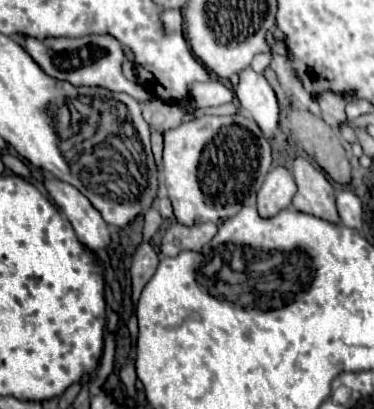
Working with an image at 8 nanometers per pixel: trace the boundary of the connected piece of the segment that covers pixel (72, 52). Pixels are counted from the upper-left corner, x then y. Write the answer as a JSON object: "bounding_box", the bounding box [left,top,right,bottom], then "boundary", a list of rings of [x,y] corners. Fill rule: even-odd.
{"bounding_box":[23,36,151,102],"boundary":[[[23,36],[23,48],[41,66],[45,74],[57,80],[67,80],[73,86],[101,86],[111,92],[125,92],[139,102],[151,100],[149,92],[121,74],[121,62],[125,60],[121,44],[113,36],[81,36],[81,38],[31,38]]]}

